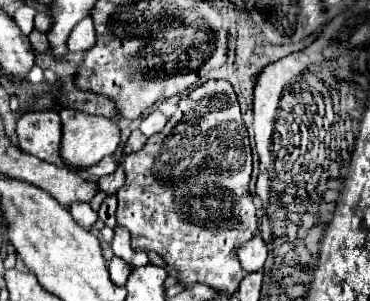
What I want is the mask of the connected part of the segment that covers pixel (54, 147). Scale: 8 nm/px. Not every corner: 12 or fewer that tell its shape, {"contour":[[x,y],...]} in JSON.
{"contour":[[55,110],[17,120],[23,152],[61,166]]}

